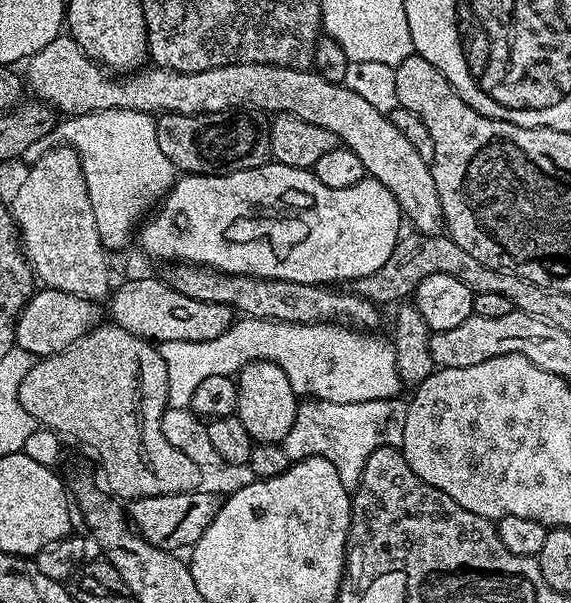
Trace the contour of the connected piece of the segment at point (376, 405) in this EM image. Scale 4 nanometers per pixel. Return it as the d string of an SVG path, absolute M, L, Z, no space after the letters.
M307 398L299 402L296 421L292 421L292 429L288 429L288 437L282 439L281 445L291 461L308 457L324 457L324 461L332 461L336 473L340 473L340 481L344 481L348 489L353 489L361 481L364 465L368 465L368 457L372 457L376 449L401 448L406 408L407 404L401 398L355 403Z

